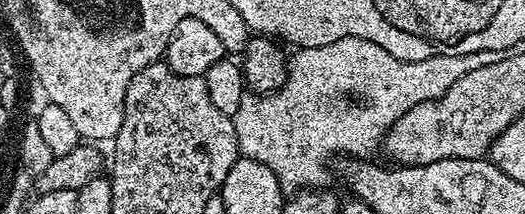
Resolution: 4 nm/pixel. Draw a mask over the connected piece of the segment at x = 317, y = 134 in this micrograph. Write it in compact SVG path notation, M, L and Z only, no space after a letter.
M358 37L335 39L327 47L297 49L294 54L287 61L285 84L268 95L246 91L233 116L240 156L271 167L285 191L324 186L329 177L325 160L336 153L372 158L395 119L419 103L436 101L467 71L499 63L503 56L499 51L479 51L404 61L395 59L379 43Z

